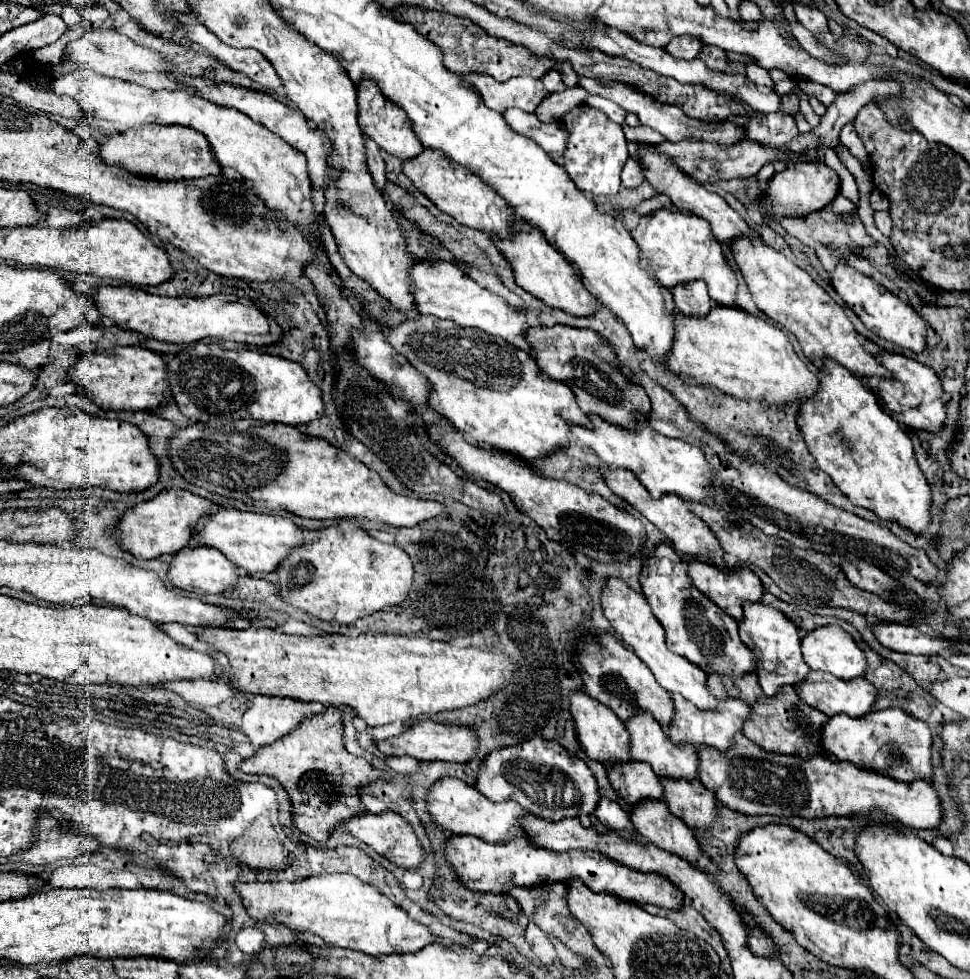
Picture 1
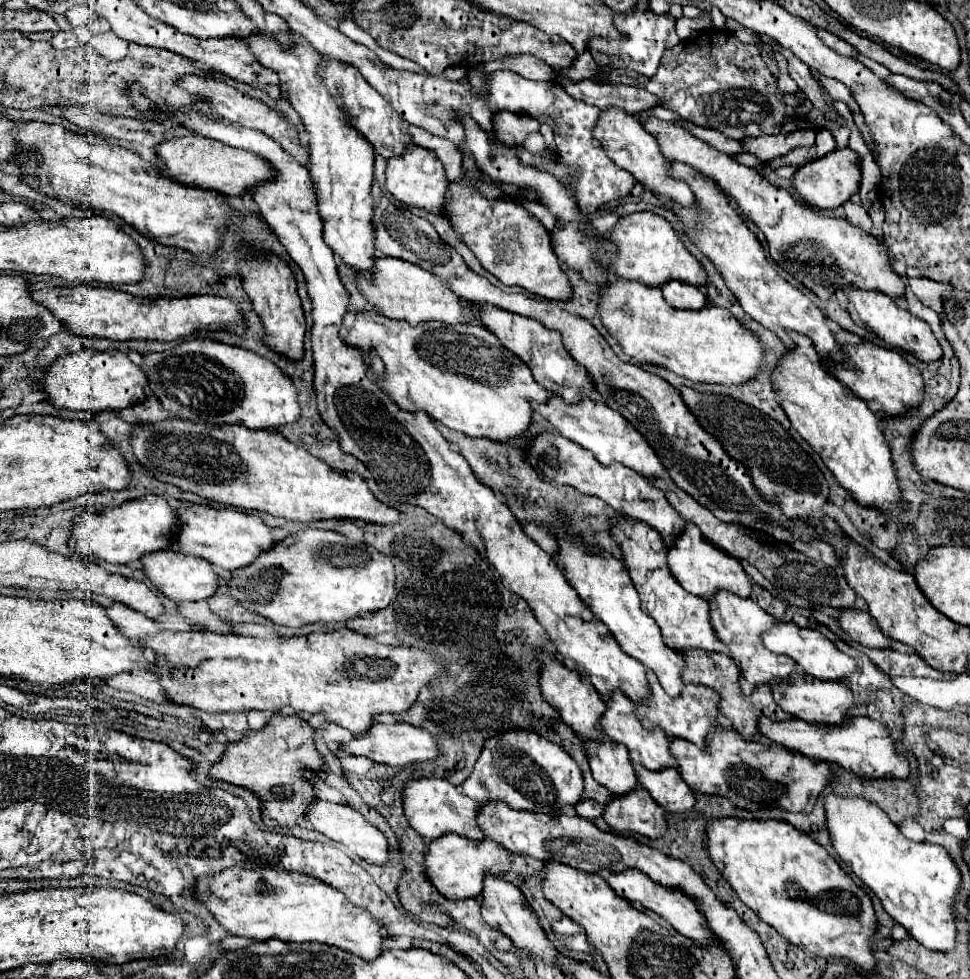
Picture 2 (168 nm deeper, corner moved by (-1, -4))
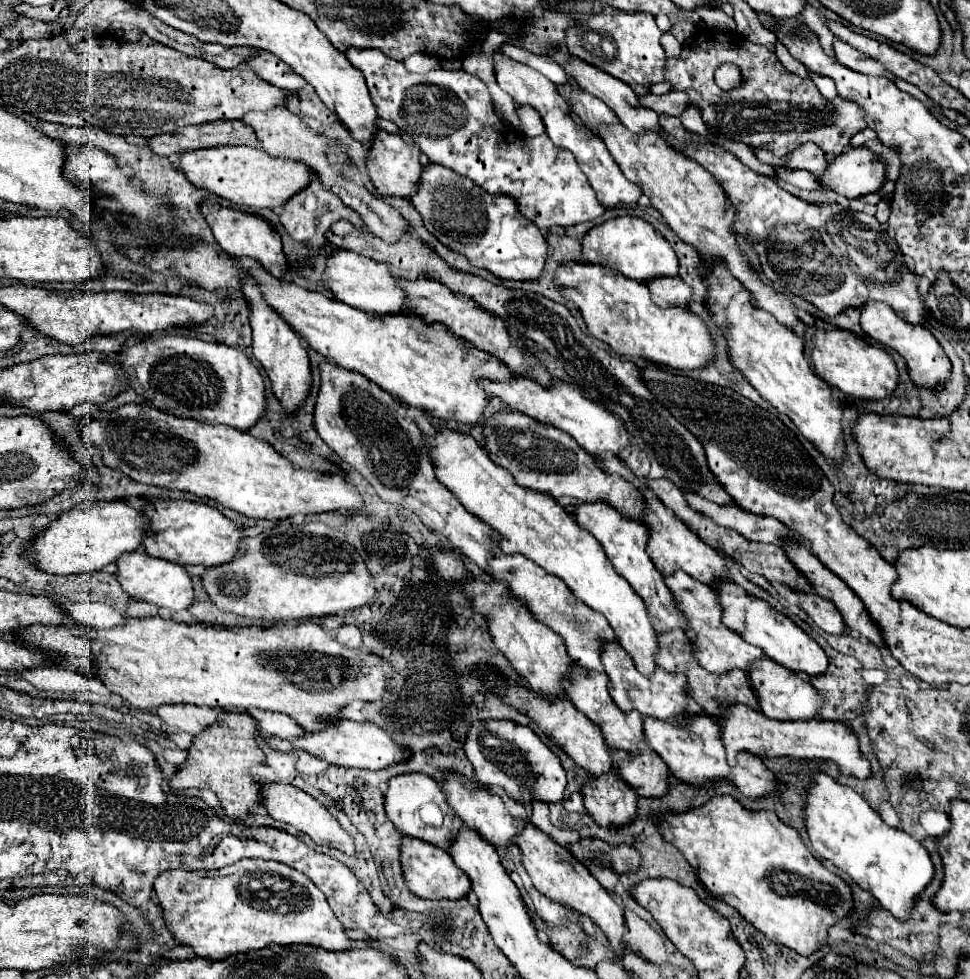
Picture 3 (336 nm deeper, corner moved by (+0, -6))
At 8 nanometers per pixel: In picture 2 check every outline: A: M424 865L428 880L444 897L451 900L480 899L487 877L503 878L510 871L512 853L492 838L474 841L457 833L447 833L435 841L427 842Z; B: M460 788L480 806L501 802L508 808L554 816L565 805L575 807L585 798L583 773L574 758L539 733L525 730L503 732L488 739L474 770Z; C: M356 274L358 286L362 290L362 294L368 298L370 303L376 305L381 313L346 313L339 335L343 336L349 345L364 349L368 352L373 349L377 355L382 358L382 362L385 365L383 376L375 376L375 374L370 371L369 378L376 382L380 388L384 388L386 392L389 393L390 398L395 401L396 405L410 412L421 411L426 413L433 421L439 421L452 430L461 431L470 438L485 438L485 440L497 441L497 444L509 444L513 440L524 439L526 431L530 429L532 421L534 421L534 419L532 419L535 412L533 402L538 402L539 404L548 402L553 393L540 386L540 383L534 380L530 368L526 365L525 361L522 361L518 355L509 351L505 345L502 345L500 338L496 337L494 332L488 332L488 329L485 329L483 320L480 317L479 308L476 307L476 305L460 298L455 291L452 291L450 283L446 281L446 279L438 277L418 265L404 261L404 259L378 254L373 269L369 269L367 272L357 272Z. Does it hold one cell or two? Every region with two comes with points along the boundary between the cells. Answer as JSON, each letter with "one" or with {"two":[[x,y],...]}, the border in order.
{"A":"one","B":"one","C":{"two":[[380,314],[412,325],[423,320],[438,320],[446,324],[465,323],[484,328]]}}

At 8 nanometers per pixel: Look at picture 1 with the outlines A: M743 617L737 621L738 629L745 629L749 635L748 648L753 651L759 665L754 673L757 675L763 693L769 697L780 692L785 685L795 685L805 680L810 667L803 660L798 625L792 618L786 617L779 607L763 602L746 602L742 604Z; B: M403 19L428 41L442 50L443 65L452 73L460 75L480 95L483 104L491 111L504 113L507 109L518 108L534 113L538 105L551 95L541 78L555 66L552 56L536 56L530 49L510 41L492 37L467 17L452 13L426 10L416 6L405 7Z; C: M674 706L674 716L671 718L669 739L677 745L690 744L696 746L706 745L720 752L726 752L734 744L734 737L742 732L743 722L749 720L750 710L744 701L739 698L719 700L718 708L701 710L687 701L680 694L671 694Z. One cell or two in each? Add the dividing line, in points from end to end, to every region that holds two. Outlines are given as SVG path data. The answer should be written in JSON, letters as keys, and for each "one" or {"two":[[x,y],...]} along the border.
{"A":"one","B":{"two":[[460,75],[478,71],[500,81],[518,75],[540,80]]},"C":"one"}

